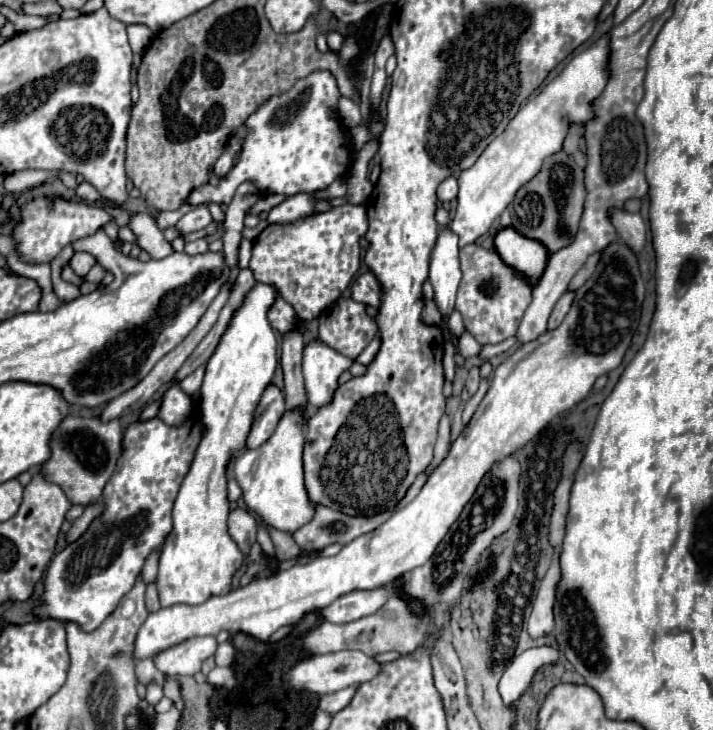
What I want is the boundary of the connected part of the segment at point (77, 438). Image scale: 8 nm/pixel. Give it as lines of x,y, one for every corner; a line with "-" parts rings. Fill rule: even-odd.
65,415
61,425
49,439
51,457
41,465
43,477
63,489
67,499
75,505
89,505
101,499
103,485
109,481
115,463
121,455
121,439
123,429
119,419
101,421
101,417
81,417
81,415

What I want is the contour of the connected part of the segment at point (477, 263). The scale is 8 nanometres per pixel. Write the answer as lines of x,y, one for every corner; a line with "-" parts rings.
465,245
461,249
461,271
463,279
457,293
457,309
463,315
465,329
481,345
497,345
517,333
519,321
531,303
531,285
515,269
503,263
497,251
481,245

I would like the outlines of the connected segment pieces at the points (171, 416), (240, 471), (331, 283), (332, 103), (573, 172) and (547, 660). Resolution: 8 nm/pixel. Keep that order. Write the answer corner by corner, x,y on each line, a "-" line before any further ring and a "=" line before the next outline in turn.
179,385
167,387
163,393
159,417
171,427
179,427
183,425
183,421
187,421
191,413
193,413
193,397
181,391
=
287,409
275,429
275,433
259,447
245,449
245,453
233,459
233,471
247,507
257,513
267,525
295,533
299,525
305,525
315,515
313,505
307,499
303,487
303,443
305,443
305,415
301,409
=
351,203
287,225
267,225
253,243
249,269
255,273
257,283
275,285
281,297
299,313
303,321
313,321
349,287
359,269
359,239
365,231
367,211
363,205
=
315,71
309,77
299,79
287,93
271,97
245,121
251,133
243,143
239,163
221,179
219,187
203,185
187,197
187,203
229,203
235,189
249,179
265,195
295,195
299,191
329,187
347,173
351,159
345,133
339,121
331,119
331,111
337,109
337,99
339,89
329,71
=
561,149
559,155
551,155
543,161
541,171
515,193
507,209
511,213
513,227
521,235
541,241
547,247
547,251
553,253
573,241
583,213
583,201
583,169
=
539,645
523,651
517,655
509,667
505,669
501,681
499,681
499,693
503,703
517,711
517,701
523,697
523,693
531,687
533,675
543,665
553,665
561,657
559,645

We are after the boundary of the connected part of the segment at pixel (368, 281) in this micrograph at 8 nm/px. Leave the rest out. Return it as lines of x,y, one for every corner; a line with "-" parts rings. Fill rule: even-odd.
363,273
355,279
355,283
351,285
351,297
359,303
371,305
371,307
379,307
379,297
381,297
381,287
375,279
373,273

